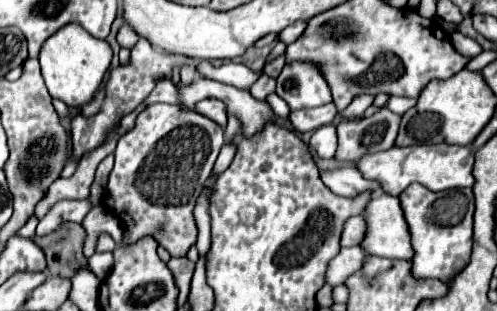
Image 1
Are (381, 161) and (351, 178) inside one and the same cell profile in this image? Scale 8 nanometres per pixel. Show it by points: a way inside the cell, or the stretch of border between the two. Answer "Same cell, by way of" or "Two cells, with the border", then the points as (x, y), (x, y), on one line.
Two cells, with the border (355, 165), (355, 167), (357, 167), (357, 169), (360, 172), (362, 172), (362, 174), (367, 179), (378, 180), (379, 185), (382, 185), (383, 191)

